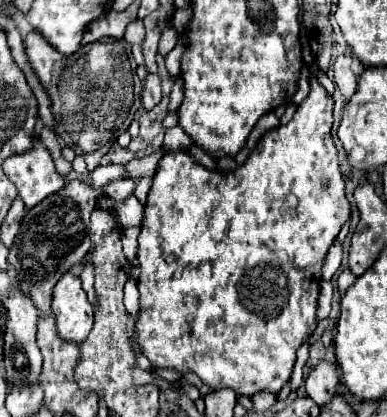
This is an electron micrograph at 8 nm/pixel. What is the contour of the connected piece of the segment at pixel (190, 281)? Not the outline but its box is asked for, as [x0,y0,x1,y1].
[135,74,351,396]

